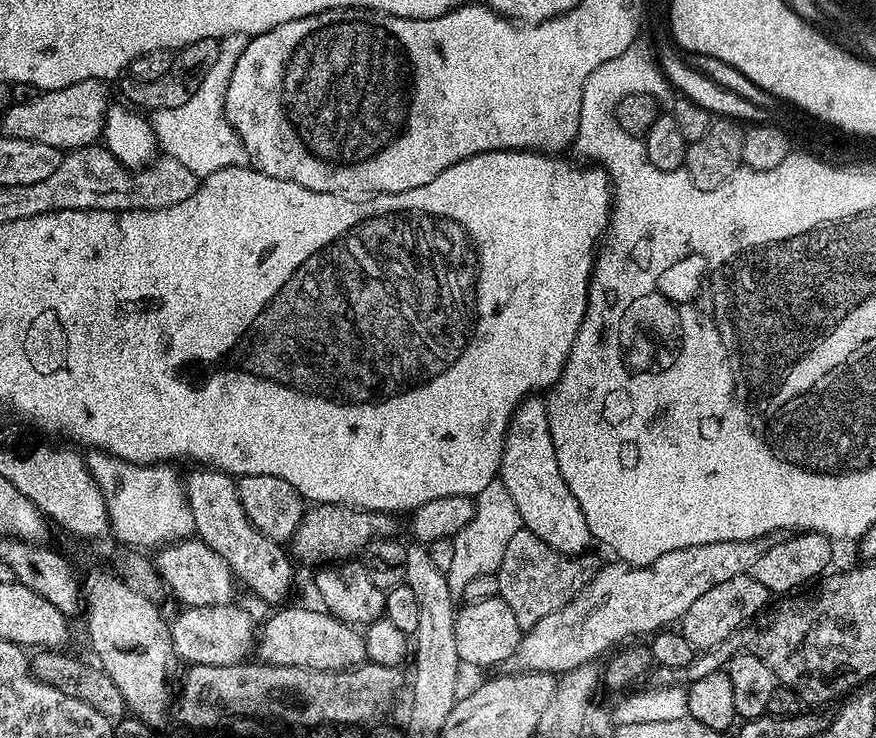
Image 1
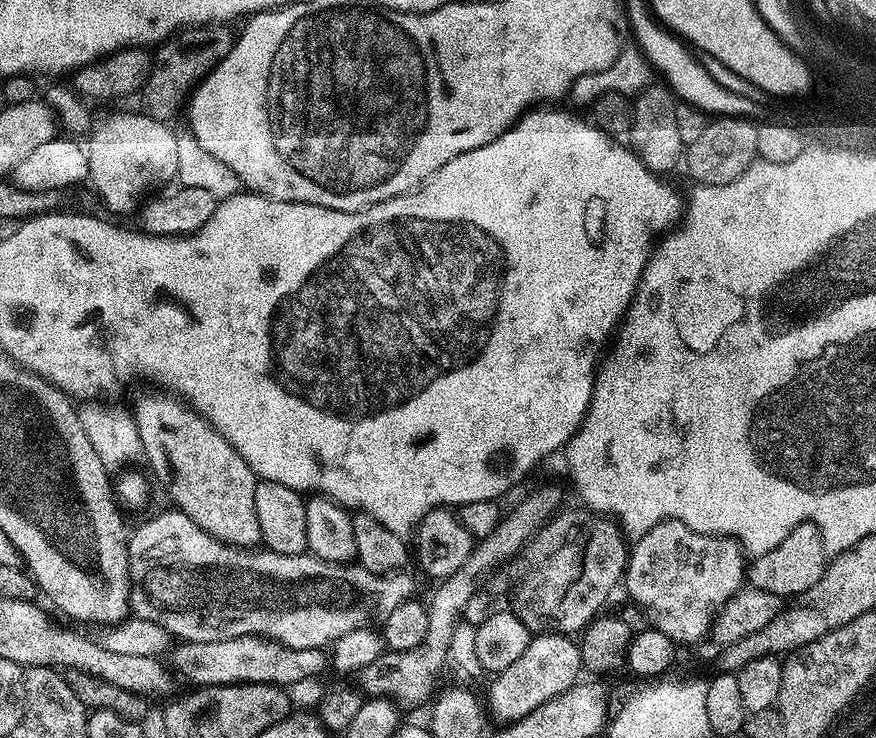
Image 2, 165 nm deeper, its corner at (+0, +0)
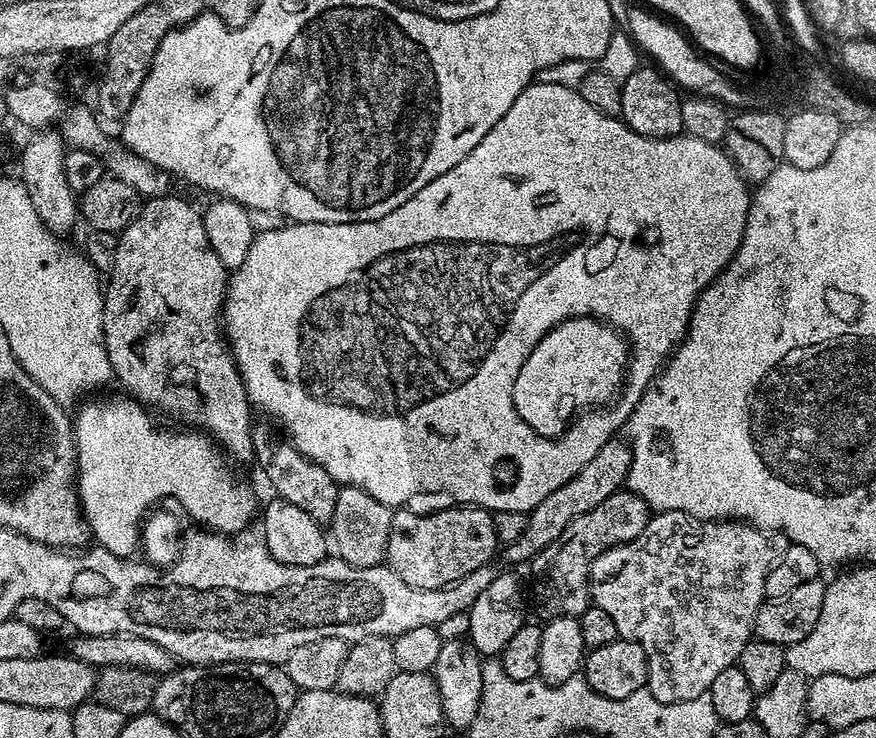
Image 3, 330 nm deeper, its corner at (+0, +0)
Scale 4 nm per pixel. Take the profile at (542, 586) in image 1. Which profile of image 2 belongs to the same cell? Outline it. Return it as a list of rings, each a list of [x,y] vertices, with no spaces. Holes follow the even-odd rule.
[[[591,510],[561,511],[511,561],[510,611],[533,634],[579,634],[601,615],[608,595],[624,579],[629,541],[613,517]]]

